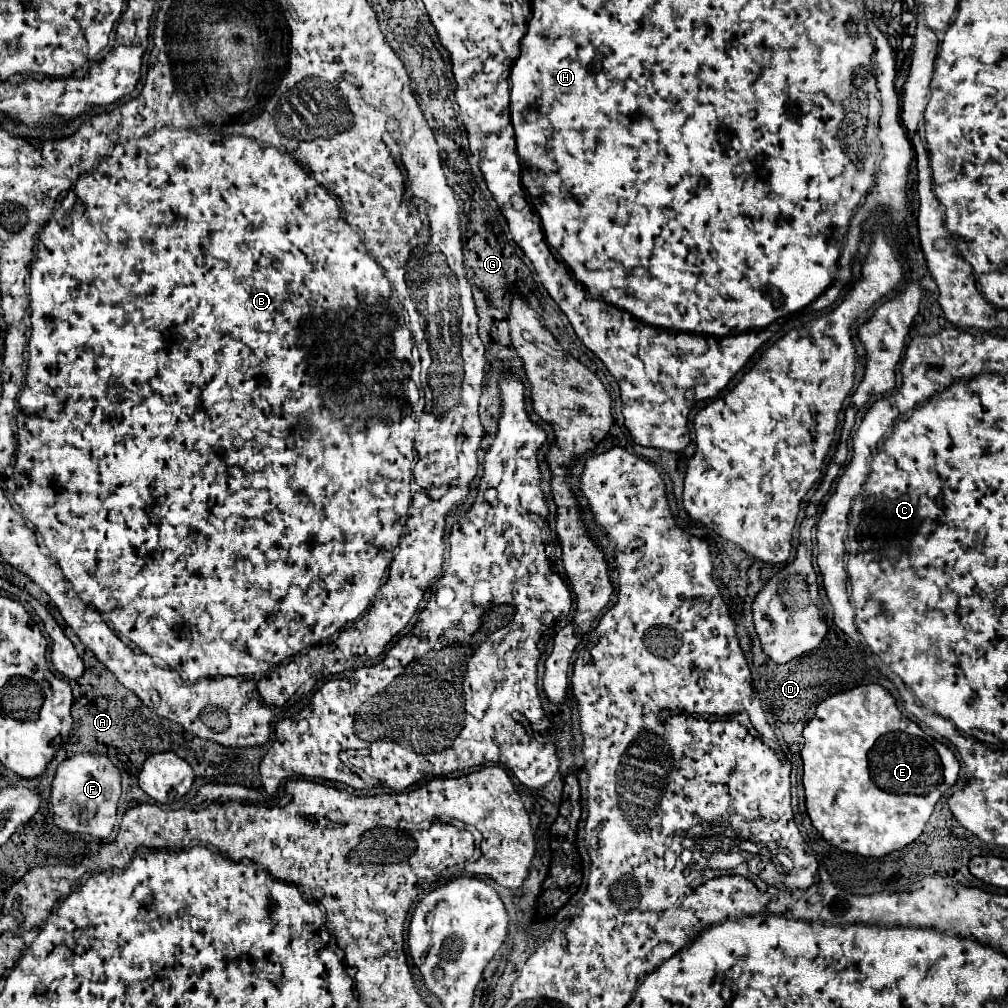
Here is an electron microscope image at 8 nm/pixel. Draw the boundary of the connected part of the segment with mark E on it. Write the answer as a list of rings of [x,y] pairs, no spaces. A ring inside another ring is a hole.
[[[858,685],[854,689],[848,689],[848,691],[842,691],[842,693],[836,693],[832,697],[828,697],[826,701],[822,701],[818,707],[816,707],[816,715],[814,719],[808,721],[808,725],[804,727],[804,745],[802,745],[802,761],[804,761],[804,773],[802,773],[802,781],[804,781],[804,791],[806,791],[806,811],[808,811],[808,817],[812,821],[812,825],[816,827],[816,831],[834,847],[842,849],[842,851],[848,851],[848,853],[860,853],[860,855],[866,855],[866,857],[884,857],[892,851],[898,851],[898,849],[904,849],[906,845],[910,845],[924,829],[928,817],[932,815],[932,809],[936,805],[936,801],[956,783],[958,779],[958,771],[960,771],[960,763],[958,759],[954,757],[954,753],[944,747],[942,743],[938,743],[936,739],[932,739],[930,735],[926,735],[914,721],[910,721],[908,717],[904,717],[892,695],[880,687],[880,685]]]

